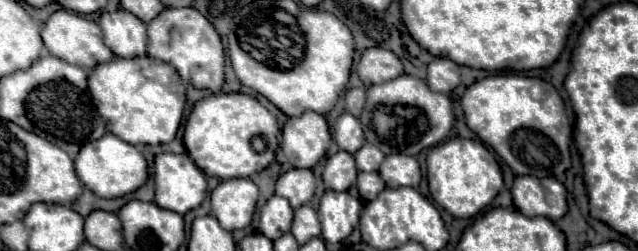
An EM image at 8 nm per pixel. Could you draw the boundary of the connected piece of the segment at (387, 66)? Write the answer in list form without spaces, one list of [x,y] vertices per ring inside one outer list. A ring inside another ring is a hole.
[[[370,47],[362,53],[360,63],[356,65],[356,71],[364,85],[374,85],[374,83],[384,83],[390,81],[398,75],[402,75],[402,61],[398,55],[394,55],[388,49],[382,47]]]

